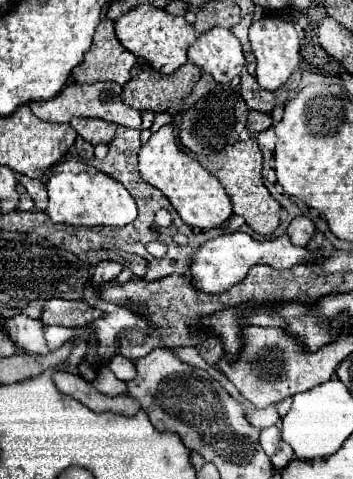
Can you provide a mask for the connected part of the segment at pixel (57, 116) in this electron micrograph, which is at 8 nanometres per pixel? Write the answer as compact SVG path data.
M98 82L98 84L68 84L60 94L56 94L50 100L44 102L30 102L32 112L46 122L68 122L72 116L82 116L82 118L102 118L120 126L128 128L140 128L140 112L126 106L120 100L122 86L112 84L112 82Z

